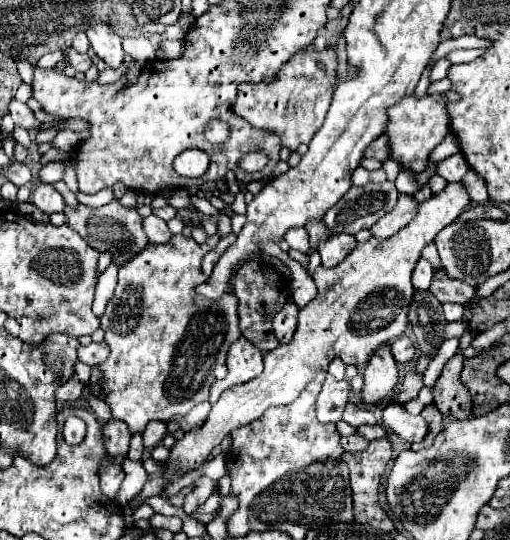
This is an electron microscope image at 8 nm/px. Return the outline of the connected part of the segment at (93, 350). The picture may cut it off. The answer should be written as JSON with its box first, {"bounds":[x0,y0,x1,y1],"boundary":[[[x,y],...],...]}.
{"bounds":[78,343,108,367],"boundary":[[[90,343],[90,345],[80,345],[78,347],[78,361],[90,365],[90,367],[96,367],[100,365],[106,357],[108,357],[108,347],[106,343]]]}

